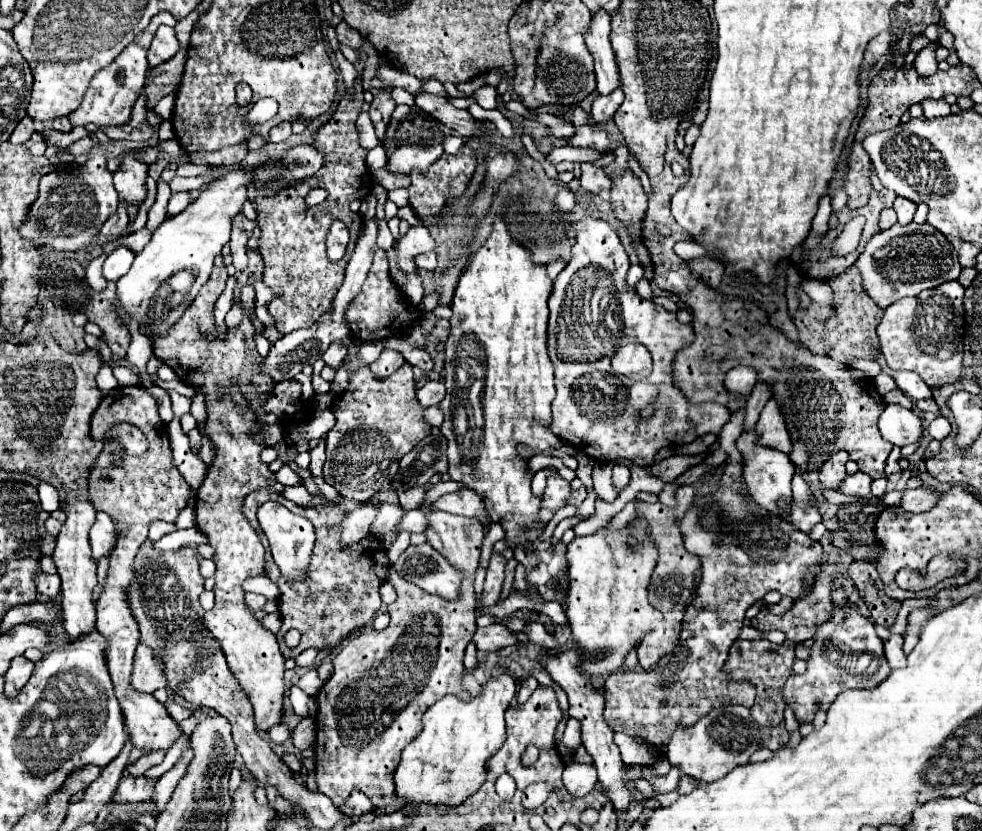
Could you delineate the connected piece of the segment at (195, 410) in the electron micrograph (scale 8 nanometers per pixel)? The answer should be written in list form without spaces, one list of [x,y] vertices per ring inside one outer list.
[[[197,388],[197,394],[193,396],[193,402],[191,402],[191,414],[195,416],[197,422],[203,422],[207,418],[205,400],[207,400],[207,394],[203,392],[203,388]]]

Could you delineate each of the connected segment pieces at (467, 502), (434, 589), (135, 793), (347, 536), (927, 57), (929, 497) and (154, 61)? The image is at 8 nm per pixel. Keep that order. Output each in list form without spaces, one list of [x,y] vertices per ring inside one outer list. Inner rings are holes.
[[[459,488],[457,492],[445,494],[441,498],[435,500],[435,504],[431,504],[431,510],[445,510],[449,514],[457,514],[457,516],[467,516],[467,518],[477,518],[483,524],[485,534],[489,532],[489,524],[491,520],[487,518],[487,512],[483,508],[481,498],[469,490],[469,488]]]
[[[409,546],[393,564],[397,574],[427,590],[429,594],[455,600],[459,596],[461,574],[431,546]]]
[[[133,776],[121,778],[121,782],[117,786],[117,792],[113,796],[113,804],[137,804],[137,802],[145,802],[145,800],[151,798],[153,788],[155,788],[155,782],[147,780],[145,776],[139,776],[139,778],[133,778]]]
[[[375,500],[373,504],[365,504],[365,506],[357,508],[355,512],[351,512],[341,526],[341,544],[351,546],[351,544],[359,542],[363,536],[367,536],[373,520],[377,516],[377,510],[379,510],[379,500]]]
[[[937,42],[929,44],[927,48],[923,48],[919,52],[919,56],[915,58],[915,70],[919,76],[929,76],[929,74],[935,74],[937,72],[937,58],[935,58],[935,50],[937,50]]]
[[[927,488],[905,490],[901,508],[905,508],[907,512],[925,512],[937,504],[937,498],[941,498],[939,490],[927,490]]]
[[[161,26],[151,42],[149,52],[147,52],[149,66],[155,68],[155,66],[167,62],[169,58],[173,58],[177,52],[179,52],[179,42],[177,42],[175,30],[171,26]]]

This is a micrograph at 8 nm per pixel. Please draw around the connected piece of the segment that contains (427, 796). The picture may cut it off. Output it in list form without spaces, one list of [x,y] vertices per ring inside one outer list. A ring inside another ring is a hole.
[[[499,672],[497,678],[491,678],[487,686],[483,686],[483,694],[479,698],[471,698],[463,702],[455,696],[445,696],[437,704],[433,704],[423,716],[423,732],[405,746],[401,754],[401,762],[395,770],[395,794],[399,800],[407,804],[435,804],[435,806],[461,806],[471,794],[475,794],[487,778],[487,760],[503,746],[505,742],[505,710],[517,692],[517,678],[509,672]],[[429,782],[437,784],[433,790]]]

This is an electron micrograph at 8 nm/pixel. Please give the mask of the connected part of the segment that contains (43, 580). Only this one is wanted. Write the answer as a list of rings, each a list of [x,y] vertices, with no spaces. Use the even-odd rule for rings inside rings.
[[[37,574],[37,582],[35,582],[35,586],[37,586],[37,592],[39,594],[45,594],[45,596],[49,596],[49,598],[55,598],[55,596],[59,596],[59,576],[57,574]]]

